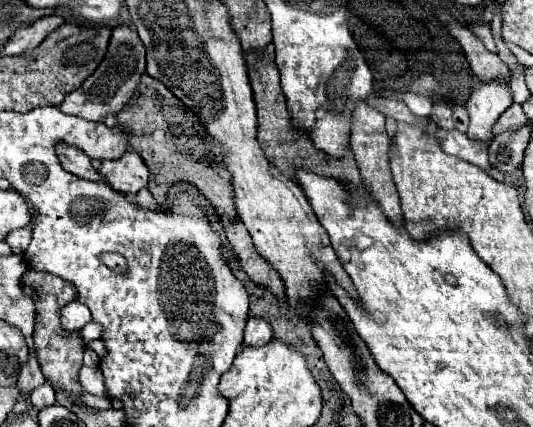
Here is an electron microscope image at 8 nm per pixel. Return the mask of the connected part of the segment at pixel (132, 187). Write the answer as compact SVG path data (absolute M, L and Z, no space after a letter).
M134 151L124 153L116 161L92 161L92 165L104 175L106 183L118 191L118 193L132 193L136 195L140 189L148 187L148 167L144 165L142 157L138 157Z

